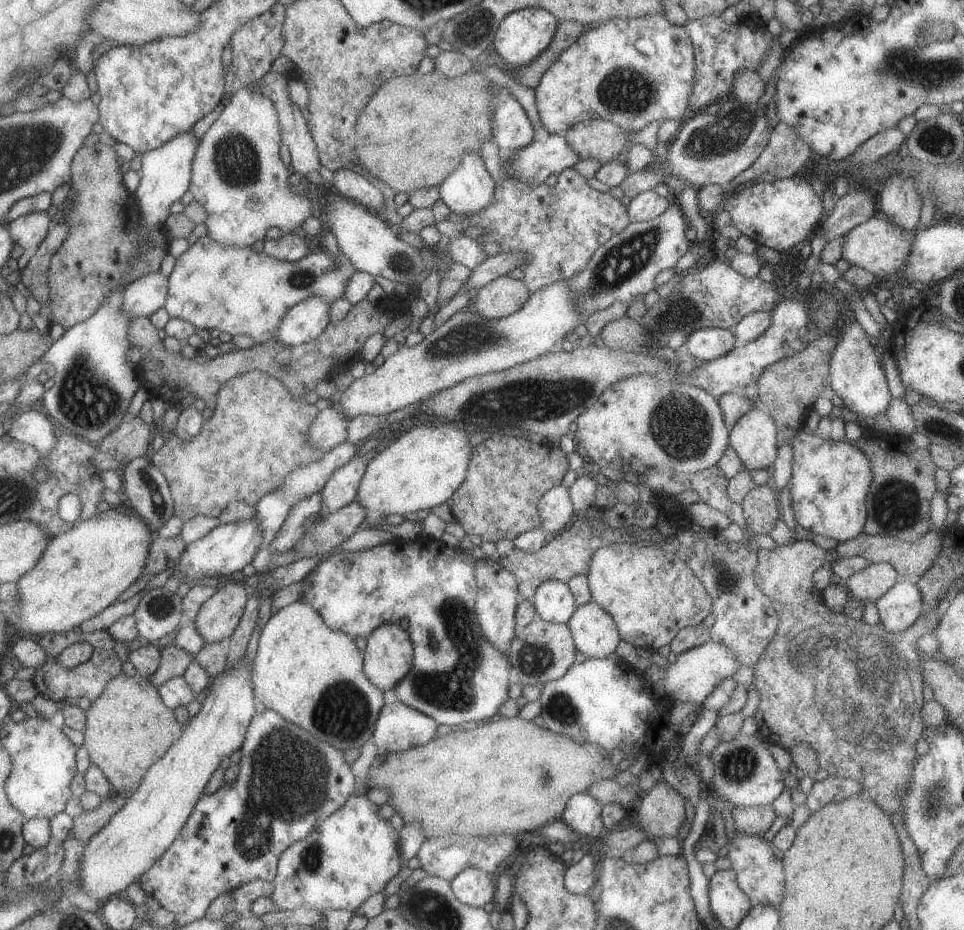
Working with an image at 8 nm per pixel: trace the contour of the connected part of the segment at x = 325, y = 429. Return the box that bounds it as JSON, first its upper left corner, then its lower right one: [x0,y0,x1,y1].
[308,406,347,452]

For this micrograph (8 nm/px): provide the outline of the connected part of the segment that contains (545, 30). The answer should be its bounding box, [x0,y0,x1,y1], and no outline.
[490,7,557,67]

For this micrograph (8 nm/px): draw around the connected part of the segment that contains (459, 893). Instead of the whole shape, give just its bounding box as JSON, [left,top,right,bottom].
[450,867,496,907]

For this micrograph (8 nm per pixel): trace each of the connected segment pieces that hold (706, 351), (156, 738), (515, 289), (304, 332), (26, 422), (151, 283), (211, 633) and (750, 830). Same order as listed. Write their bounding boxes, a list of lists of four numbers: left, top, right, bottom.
[[682,327,736,363],[83,671,182,796],[467,275,530,319],[273,297,330,346],[7,409,58,457],[122,271,168,317],[192,582,246,644],[730,805,776,835]]

